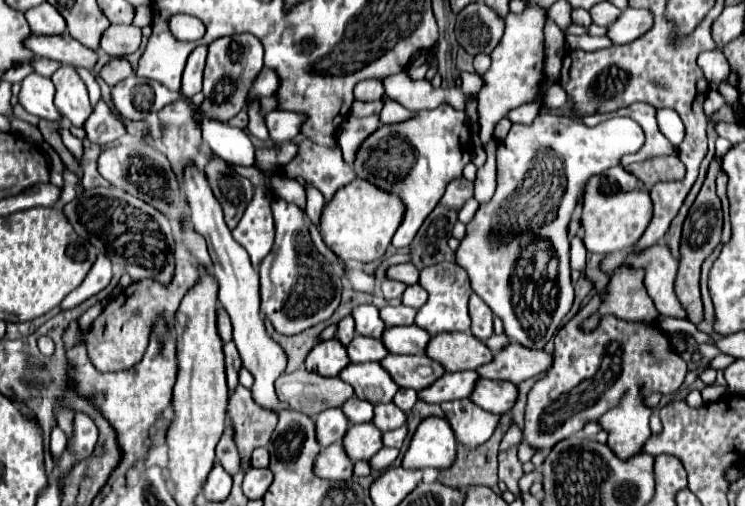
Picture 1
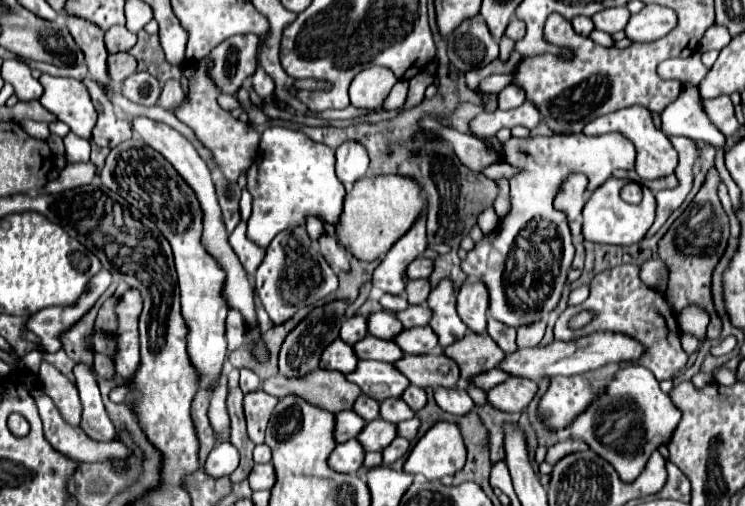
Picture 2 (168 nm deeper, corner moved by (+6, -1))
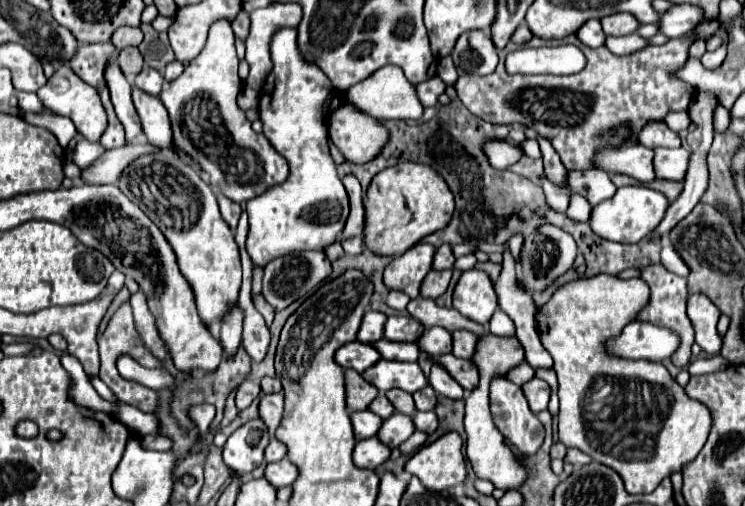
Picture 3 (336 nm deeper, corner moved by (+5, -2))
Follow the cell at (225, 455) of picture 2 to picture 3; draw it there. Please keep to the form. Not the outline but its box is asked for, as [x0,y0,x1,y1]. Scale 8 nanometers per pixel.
[224,419,270,475]

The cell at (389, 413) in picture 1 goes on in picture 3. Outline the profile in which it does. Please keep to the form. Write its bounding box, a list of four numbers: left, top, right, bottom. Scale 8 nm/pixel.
[386,389,416,415]

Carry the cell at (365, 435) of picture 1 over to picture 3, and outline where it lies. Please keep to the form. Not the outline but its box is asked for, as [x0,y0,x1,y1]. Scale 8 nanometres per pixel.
[378,413,416,449]

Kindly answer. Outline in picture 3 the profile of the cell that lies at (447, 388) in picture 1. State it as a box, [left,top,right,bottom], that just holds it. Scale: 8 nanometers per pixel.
[508,363,534,385]

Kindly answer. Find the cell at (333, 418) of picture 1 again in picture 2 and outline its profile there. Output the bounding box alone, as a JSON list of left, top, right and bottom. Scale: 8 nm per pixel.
[333,410,363,444]

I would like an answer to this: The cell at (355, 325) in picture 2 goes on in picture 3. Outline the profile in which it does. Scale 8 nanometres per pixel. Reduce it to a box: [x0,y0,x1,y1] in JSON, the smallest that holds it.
[358,311,386,343]

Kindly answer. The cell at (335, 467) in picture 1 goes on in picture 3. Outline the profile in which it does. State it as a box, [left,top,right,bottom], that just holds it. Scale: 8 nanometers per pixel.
[354,435,390,469]

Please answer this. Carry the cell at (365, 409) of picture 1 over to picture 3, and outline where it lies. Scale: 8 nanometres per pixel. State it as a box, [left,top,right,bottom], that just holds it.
[370,393,394,419]

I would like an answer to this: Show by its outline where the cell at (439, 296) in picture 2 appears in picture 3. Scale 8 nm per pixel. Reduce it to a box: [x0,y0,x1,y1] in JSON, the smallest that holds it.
[452,331,478,359]

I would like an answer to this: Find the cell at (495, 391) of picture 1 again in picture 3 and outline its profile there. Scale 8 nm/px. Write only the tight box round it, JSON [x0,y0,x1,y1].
[524,377,550,413]

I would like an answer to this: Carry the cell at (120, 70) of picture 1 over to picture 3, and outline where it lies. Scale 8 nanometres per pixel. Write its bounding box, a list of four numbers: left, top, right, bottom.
[118,47,144,79]

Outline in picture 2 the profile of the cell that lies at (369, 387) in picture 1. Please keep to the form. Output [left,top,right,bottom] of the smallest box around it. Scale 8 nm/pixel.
[345,360,409,402]

